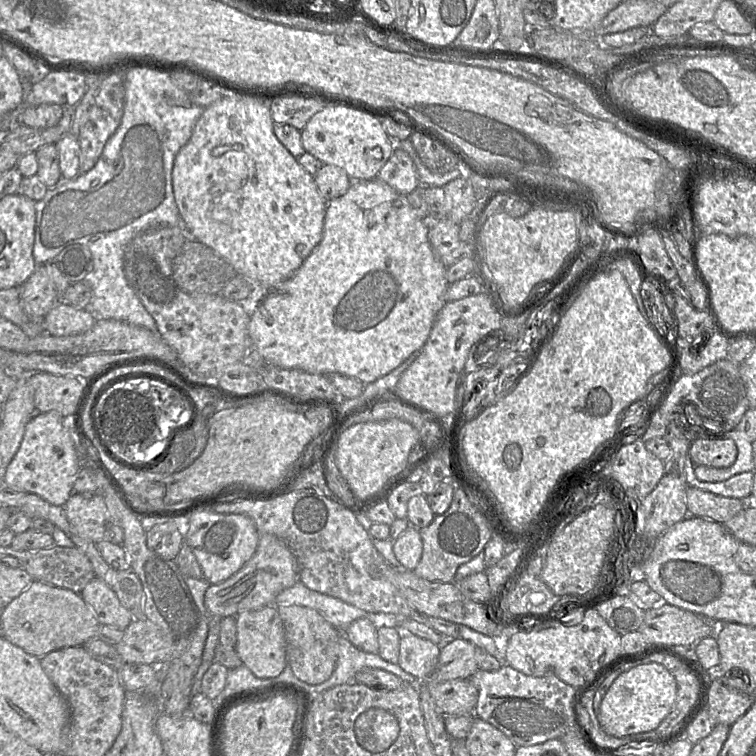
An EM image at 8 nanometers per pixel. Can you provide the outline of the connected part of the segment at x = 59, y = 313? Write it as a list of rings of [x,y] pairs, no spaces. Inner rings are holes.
[[[59,303],[44,317],[44,329],[52,336],[71,336],[86,332],[95,322],[85,309]]]

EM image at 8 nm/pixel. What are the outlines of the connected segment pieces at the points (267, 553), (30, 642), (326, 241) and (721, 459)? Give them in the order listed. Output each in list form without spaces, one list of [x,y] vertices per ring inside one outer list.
[[[260,533],[253,556],[227,580],[211,584],[205,593],[205,607],[213,618],[236,616],[274,603],[276,596],[298,580],[298,565],[285,543],[276,536]]]
[[[33,581],[18,597],[7,600],[1,619],[3,637],[38,658],[62,648],[83,646],[90,639],[98,639],[102,625],[80,593],[41,581]]]
[[[378,178],[352,181],[349,190],[343,196],[327,202],[322,238],[302,265],[292,276],[264,291],[249,319],[248,341],[265,361],[274,366],[326,376],[337,373],[368,384],[390,373],[422,348],[429,337],[436,315],[446,303],[445,292],[448,285],[446,267],[436,256],[429,242],[428,227],[415,214],[407,195],[398,193]]]
[[[699,437],[691,442],[689,457],[694,465],[726,468],[733,465],[737,457],[737,446],[732,439]]]

